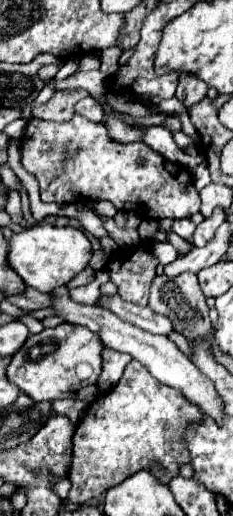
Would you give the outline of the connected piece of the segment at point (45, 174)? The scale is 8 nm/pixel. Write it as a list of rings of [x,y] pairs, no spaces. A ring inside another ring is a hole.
[[[75,114],[69,122],[45,122],[45,120],[31,120],[21,140],[21,164],[27,172],[31,172],[39,180],[41,200],[43,202],[57,202],[57,204],[71,204],[79,198],[87,200],[109,200],[115,204],[117,210],[137,214],[139,218],[149,220],[163,220],[163,218],[187,218],[199,212],[199,194],[191,184],[191,174],[177,164],[163,158],[159,152],[153,152],[143,142],[131,144],[115,144],[107,138],[107,132],[99,124],[91,124],[83,120],[83,116]],[[143,158],[145,164],[137,164]]]

